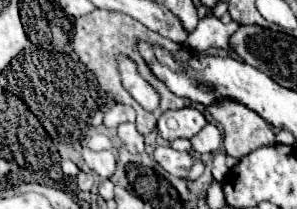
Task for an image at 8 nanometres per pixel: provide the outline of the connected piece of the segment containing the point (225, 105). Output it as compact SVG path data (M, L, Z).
M222 100L214 106L208 106L208 112L222 124L224 148L232 158L240 160L256 148L274 144L272 126L256 112L234 100Z

